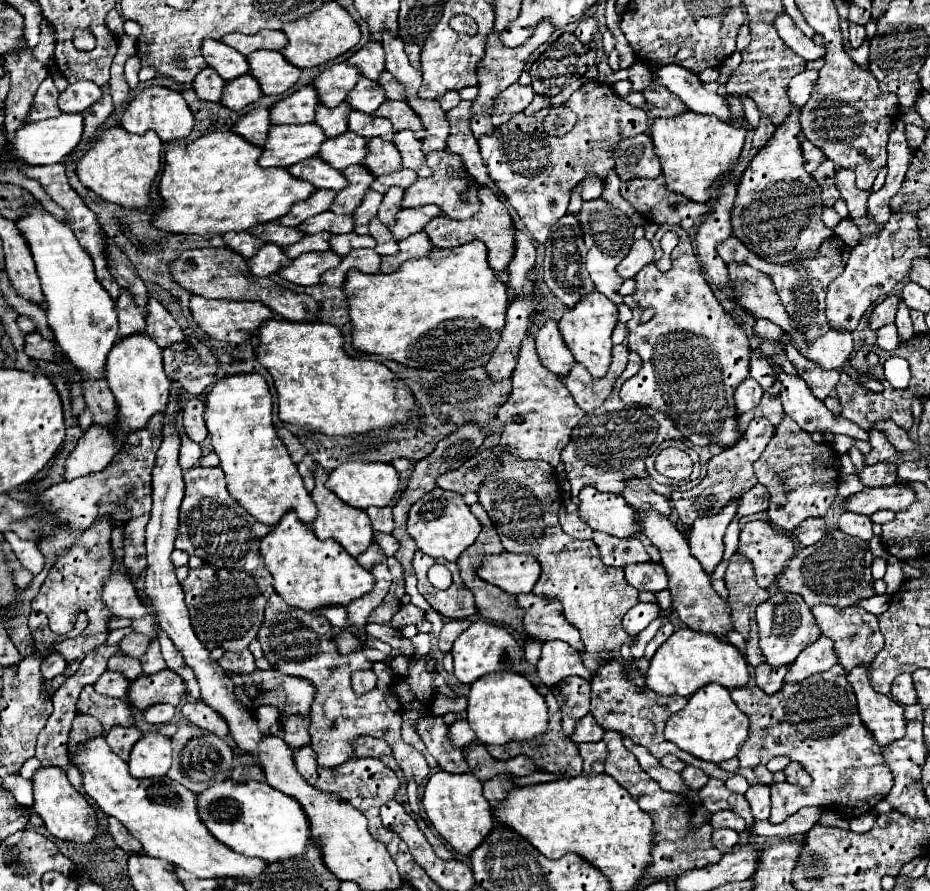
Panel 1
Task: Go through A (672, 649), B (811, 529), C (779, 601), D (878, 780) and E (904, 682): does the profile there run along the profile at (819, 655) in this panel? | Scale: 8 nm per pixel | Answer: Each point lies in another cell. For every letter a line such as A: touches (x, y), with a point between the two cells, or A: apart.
A: apart
B: apart
C: touches (806, 648)
D: touches (811, 675)
E: apart

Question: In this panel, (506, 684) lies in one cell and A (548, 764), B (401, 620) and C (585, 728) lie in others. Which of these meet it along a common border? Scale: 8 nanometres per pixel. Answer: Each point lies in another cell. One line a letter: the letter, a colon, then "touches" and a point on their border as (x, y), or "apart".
A: touches (533, 737)
B: apart
C: apart

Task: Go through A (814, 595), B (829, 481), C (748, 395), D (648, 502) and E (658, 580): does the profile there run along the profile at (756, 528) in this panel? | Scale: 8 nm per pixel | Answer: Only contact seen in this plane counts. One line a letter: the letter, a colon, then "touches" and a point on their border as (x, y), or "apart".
A: touches (784, 567)
B: touches (778, 528)
C: apart
D: apart
E: apart

